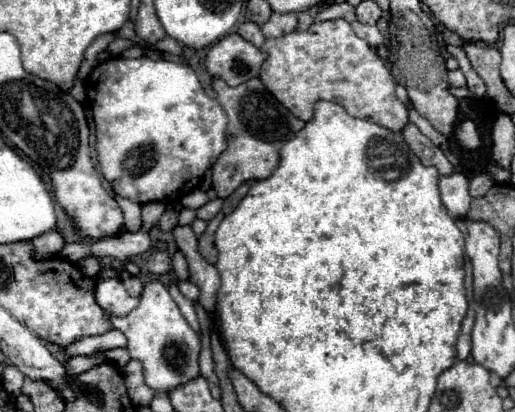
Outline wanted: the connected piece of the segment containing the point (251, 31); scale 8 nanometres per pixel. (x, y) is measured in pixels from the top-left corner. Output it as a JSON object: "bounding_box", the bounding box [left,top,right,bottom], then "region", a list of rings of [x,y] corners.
{"bounding_box":[238,22,264,46],"region":[[[244,22],[244,24],[240,24],[240,26],[238,26],[238,34],[240,34],[244,40],[252,42],[254,46],[260,46],[260,44],[264,42],[264,34],[262,34],[260,26],[256,26],[254,22]]]}

